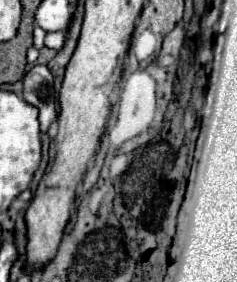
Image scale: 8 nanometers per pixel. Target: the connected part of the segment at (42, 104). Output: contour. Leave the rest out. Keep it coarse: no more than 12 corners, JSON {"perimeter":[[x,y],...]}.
{"perimeter":[[46,66],[24,76],[22,98],[40,112],[40,132],[56,120],[54,78]]}

